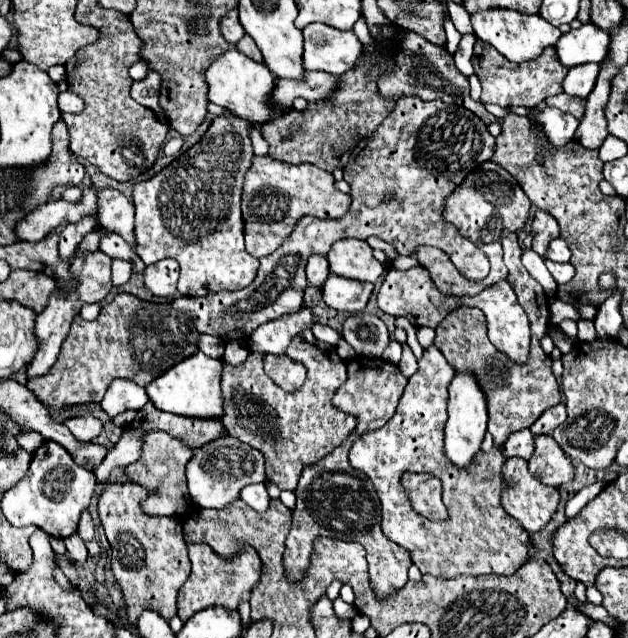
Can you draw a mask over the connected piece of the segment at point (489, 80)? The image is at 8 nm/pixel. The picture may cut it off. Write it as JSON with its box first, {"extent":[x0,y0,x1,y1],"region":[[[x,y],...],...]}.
{"extent":[472,41,568,107],"region":[[[476,41],[472,65],[474,65],[476,77],[482,83],[482,97],[480,99],[484,103],[494,103],[500,107],[510,107],[510,105],[536,107],[546,97],[562,93],[562,81],[568,73],[566,67],[560,67],[558,57],[554,55],[554,47],[546,49],[538,59],[534,59],[530,63],[516,65],[516,63],[510,63],[506,57],[502,57],[498,51],[494,51],[494,47],[490,47],[488,43]]]}

